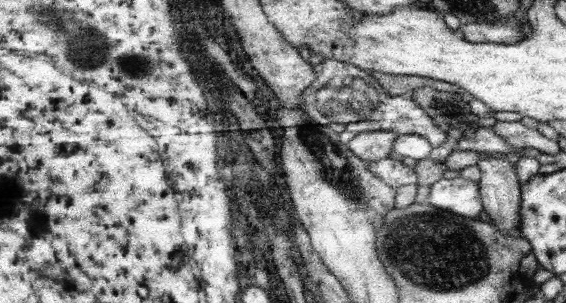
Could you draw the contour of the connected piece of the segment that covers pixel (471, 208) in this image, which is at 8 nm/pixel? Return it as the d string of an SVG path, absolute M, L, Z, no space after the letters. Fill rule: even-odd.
M444 178L432 185L427 198L431 205L447 211L469 216L472 219L484 217L484 202L481 200L480 185L467 178Z

